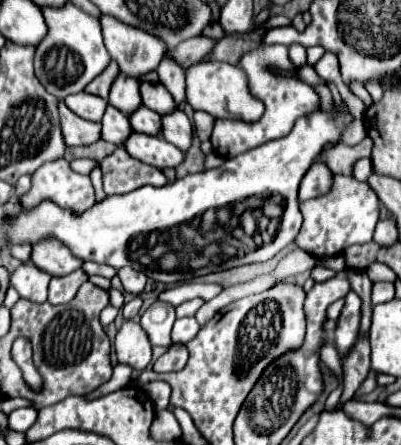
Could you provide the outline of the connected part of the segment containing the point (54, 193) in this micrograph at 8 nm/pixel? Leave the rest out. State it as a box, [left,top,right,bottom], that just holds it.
[21,159,95,213]

